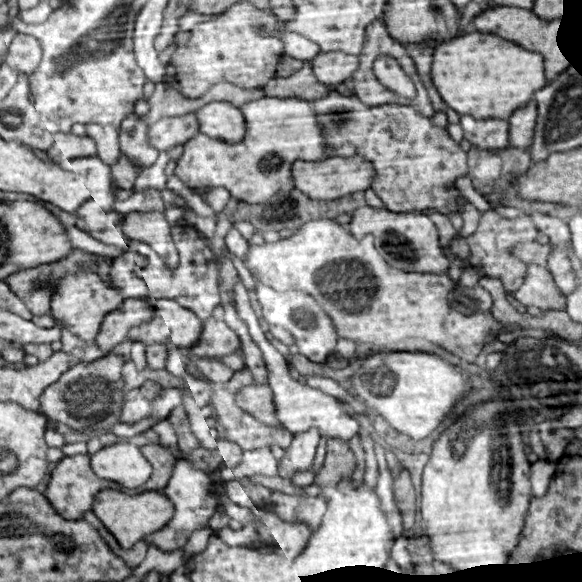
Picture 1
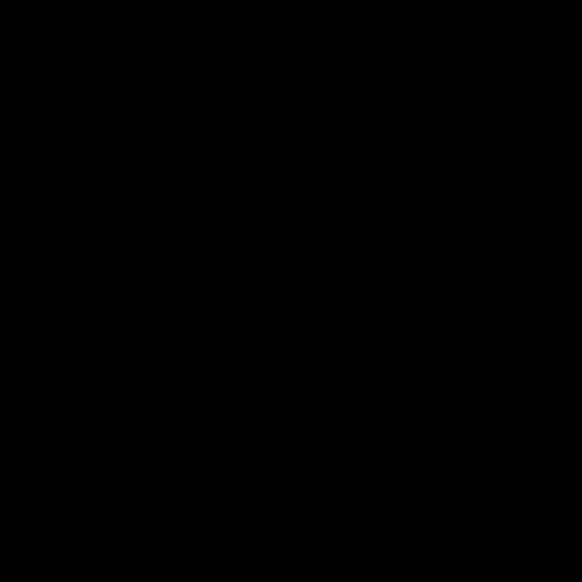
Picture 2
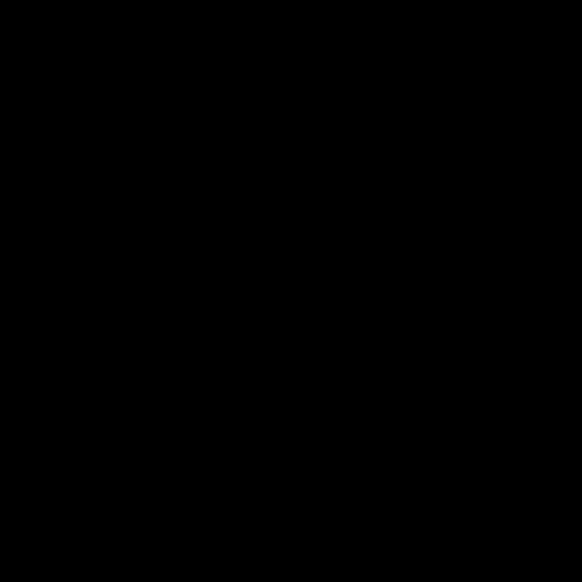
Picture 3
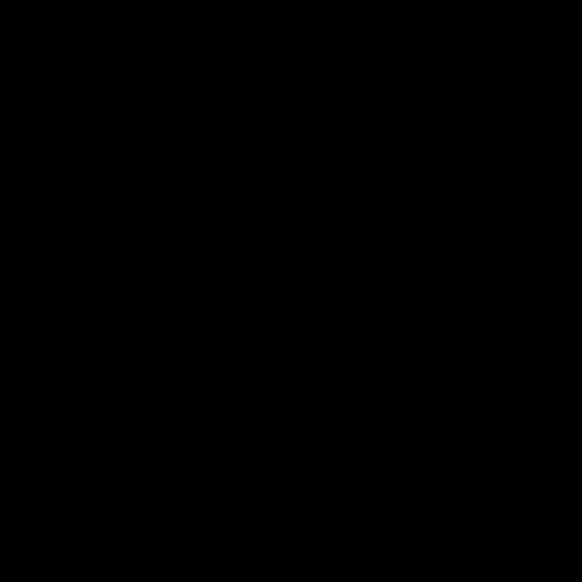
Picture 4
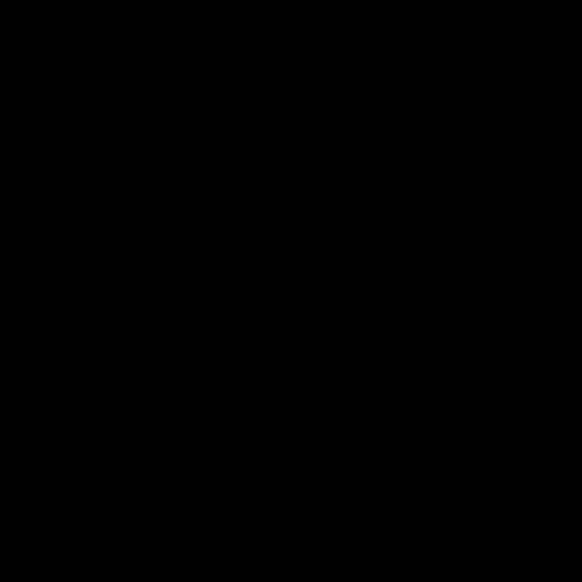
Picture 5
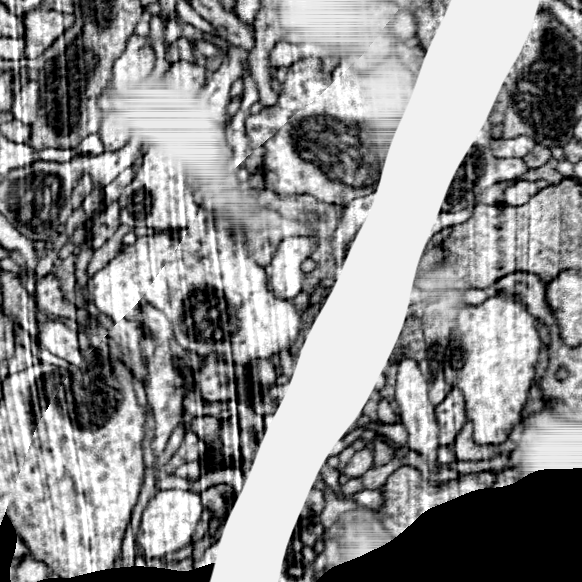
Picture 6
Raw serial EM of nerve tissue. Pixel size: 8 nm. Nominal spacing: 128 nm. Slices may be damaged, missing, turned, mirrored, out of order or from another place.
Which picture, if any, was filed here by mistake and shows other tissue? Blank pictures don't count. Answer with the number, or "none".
none

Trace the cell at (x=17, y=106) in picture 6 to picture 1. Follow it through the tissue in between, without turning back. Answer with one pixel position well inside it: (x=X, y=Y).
(x=122, y=462)

